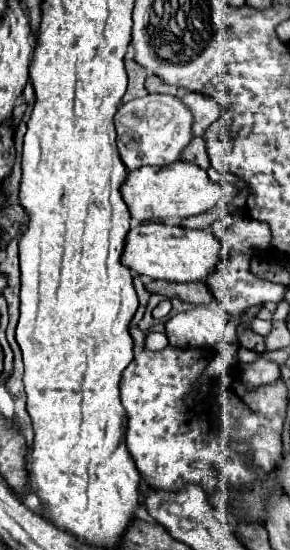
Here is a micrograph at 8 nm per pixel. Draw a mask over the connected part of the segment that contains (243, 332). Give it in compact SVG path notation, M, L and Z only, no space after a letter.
M238 326L238 338L240 338L240 346L242 348L248 348L248 350L254 350L258 354L264 354L266 352L266 346L264 346L264 338L246 330L244 326Z

